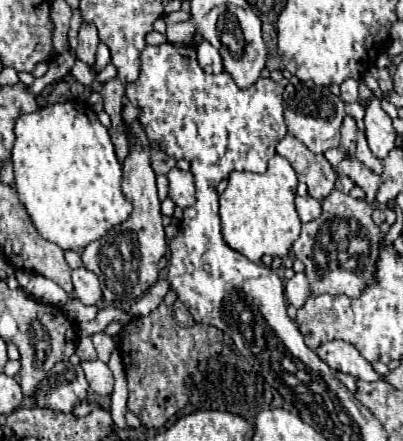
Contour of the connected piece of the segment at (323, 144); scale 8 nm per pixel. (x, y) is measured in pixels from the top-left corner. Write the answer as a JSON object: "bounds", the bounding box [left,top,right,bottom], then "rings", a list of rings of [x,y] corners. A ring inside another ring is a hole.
{"bounds":[285,78,345,152],"rings":[[[295,78],[291,80],[295,86],[295,96],[285,102],[285,122],[289,132],[301,140],[311,152],[325,152],[329,148],[339,146],[339,128],[345,114],[345,102],[331,94],[329,88],[317,86],[313,82],[297,82]]]}

